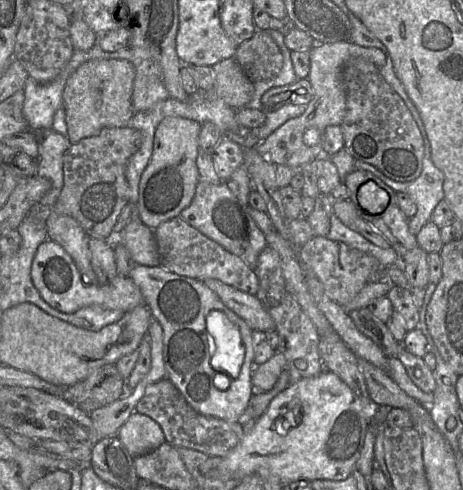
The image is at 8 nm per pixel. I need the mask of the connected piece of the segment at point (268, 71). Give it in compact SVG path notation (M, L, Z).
M257 30L250 39L241 43L237 47L234 58L247 77L254 83L268 81L277 77L284 63L280 48L266 30Z

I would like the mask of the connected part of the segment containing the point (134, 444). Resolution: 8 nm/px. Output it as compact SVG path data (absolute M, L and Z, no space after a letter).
M136 411L119 428L116 436L133 458L156 449L166 441L160 425Z

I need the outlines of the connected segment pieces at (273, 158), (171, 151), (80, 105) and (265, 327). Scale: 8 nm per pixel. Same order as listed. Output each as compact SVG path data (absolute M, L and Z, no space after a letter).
M351 41L316 44L310 50L310 72L308 80L313 89L313 97L305 112L286 121L265 141L256 146L257 151L273 164L288 166L294 170L323 155L325 129L331 125L341 125L346 113L346 92L342 71L347 60L353 57L366 59L378 69L385 64L383 52L375 47L365 47Z
M179 116L164 117L156 128L152 155L140 178L137 203L140 221L152 230L162 222L179 216L181 211L187 208L194 198L196 186L199 182L196 160L199 153L198 137L200 130L200 123Z
M90 60L76 69L63 90L63 108L71 144L95 136L104 128L128 125L136 113L132 104L135 76L135 67L127 60Z
M207 278L203 283L257 334L276 330L273 318L256 296L240 291L217 279Z

